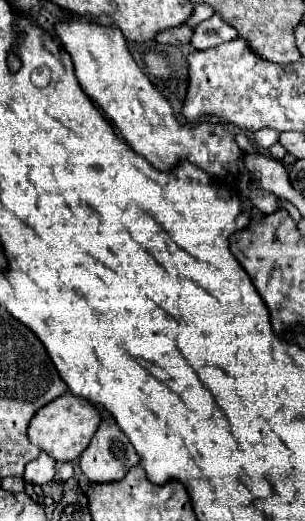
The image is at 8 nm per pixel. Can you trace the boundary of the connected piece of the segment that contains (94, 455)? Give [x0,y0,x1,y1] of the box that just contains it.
[79,419,139,483]

